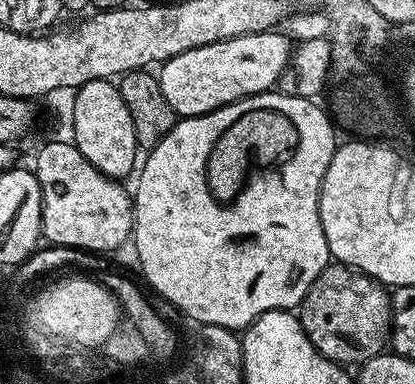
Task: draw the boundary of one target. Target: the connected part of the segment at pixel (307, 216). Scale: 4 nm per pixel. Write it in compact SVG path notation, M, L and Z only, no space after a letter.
M279 90L263 91L260 95L251 95L245 99L234 101L225 107L219 107L216 111L211 111L205 115L190 115L181 118L170 129L170 133L166 133L166 137L162 137L162 141L158 141L158 145L151 148L147 152L148 160L139 168L140 180L136 183L136 191L134 187L134 222L132 224L132 239L136 243L136 259L140 262L140 271L144 274L144 279L161 295L164 299L169 299L174 306L180 311L185 311L192 319L197 319L200 325L218 325L219 327L231 327L233 329L247 328L248 324L254 322L256 318L267 311L286 311L289 309L299 308L300 302L306 297L306 293L310 289L310 285L318 277L318 273L322 273L322 269L329 266L330 256L328 254L328 246L326 245L326 233L322 233L322 221L320 220L320 186L326 177L326 169L330 165L330 161L334 157L338 146L337 128L334 126L327 110L323 106L319 107L319 102L303 99L297 95L285 95Z

